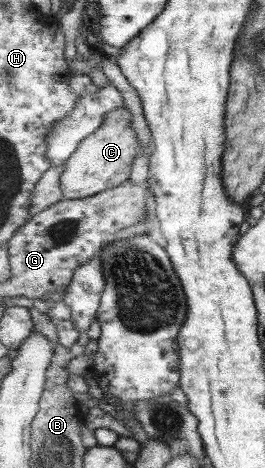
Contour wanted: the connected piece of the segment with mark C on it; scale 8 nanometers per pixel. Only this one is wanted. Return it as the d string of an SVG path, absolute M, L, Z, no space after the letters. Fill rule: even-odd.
M125 107L109 111L100 129L89 135L66 162L65 173L61 175L64 198L71 200L89 198L121 187L131 178L138 150L139 140L135 130L131 128L131 113Z

